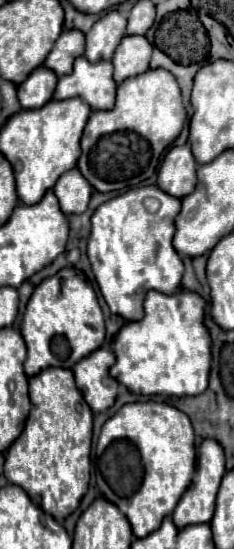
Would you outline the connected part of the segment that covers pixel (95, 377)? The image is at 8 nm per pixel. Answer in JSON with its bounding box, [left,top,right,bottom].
[74,348,118,412]

